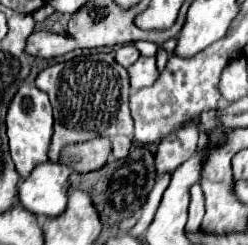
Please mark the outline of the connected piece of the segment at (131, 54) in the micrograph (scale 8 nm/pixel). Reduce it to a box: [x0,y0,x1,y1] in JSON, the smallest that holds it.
[115,43,139,67]

